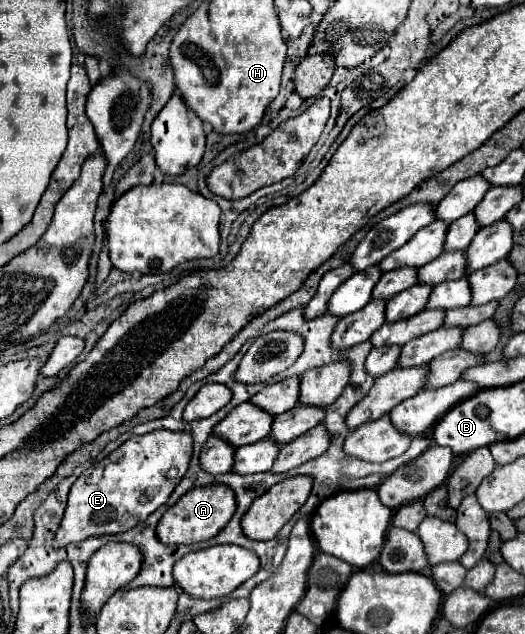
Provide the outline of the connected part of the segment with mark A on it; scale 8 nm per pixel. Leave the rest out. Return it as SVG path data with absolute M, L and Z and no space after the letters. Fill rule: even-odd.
M222 484L200 486L186 492L172 508L164 512L156 526L156 536L166 546L180 546L180 544L196 544L214 538L232 518L236 510L236 500L232 498L232 490Z

